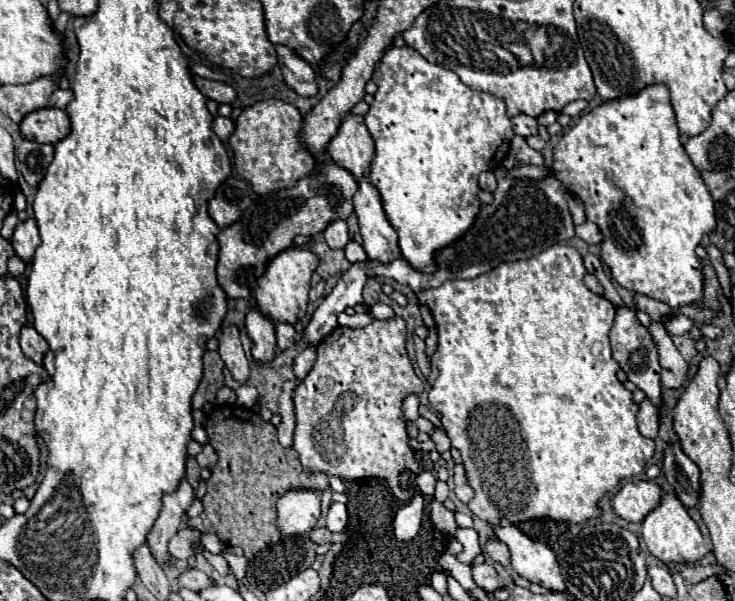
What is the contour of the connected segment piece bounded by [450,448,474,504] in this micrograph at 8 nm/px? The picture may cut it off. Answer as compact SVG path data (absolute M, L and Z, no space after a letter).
M450 448L450 452L452 452L452 458L454 458L454 482L456 482L454 492L456 492L456 496L458 496L464 504L468 504L468 502L472 500L472 496L474 496L474 490L472 490L470 484L468 484L468 476L466 476L466 468L464 468L464 464L462 464L460 452L456 452L456 448Z

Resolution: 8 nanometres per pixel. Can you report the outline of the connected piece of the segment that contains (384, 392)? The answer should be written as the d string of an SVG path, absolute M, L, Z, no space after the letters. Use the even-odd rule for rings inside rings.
M394 316L388 320L374 320L364 328L338 326L328 334L316 350L316 362L308 376L300 380L294 388L294 412L296 412L296 432L294 448L308 472L326 472L340 476L342 480L356 478L384 478L390 484L392 494L408 502L414 490L400 488L400 474L404 470L418 472L418 462L412 448L408 446L406 418L402 414L402 400L408 394L420 394L424 384L416 376L412 362L406 352L406 324L402 318Z

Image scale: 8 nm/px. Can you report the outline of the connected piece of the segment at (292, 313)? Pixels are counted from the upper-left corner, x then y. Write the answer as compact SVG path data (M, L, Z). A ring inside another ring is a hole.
M292 246L292 248L282 250L278 256L274 256L268 262L264 274L258 278L258 288L254 292L258 308L274 322L296 324L298 320L302 320L306 314L306 306L308 306L310 280L312 280L312 274L318 268L318 264L320 264L318 256L308 248Z

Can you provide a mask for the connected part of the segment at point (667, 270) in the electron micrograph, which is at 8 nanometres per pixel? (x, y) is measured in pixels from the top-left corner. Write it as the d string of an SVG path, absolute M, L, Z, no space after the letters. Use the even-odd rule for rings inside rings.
M650 84L646 86L644 90L640 90L638 94L634 96L628 96L628 98L616 98L616 100L606 100L606 102L600 102L598 106L594 106L588 114L584 114L568 132L562 134L560 142L556 144L554 148L554 164L552 164L552 174L572 192L576 194L584 206L586 206L586 216L588 220L596 222L604 234L604 242L602 242L602 262L610 268L610 274L612 278L624 286L626 290L632 290L632 292L638 292L638 294L644 294L648 298L654 298L654 300L662 300L666 304L670 304L672 308L678 308L678 306L686 306L686 304L692 304L696 300L702 298L702 266L700 266L700 260L698 256L694 254L694 248L702 242L702 238L706 234L710 234L714 228L716 228L716 216L714 216L714 202L712 202L712 196L700 176L700 172L696 170L696 166L688 160L688 154L684 152L684 146L680 142L680 130L676 126L676 116L674 116L674 110L672 110L672 104L670 104L670 90L664 86L664 84Z

